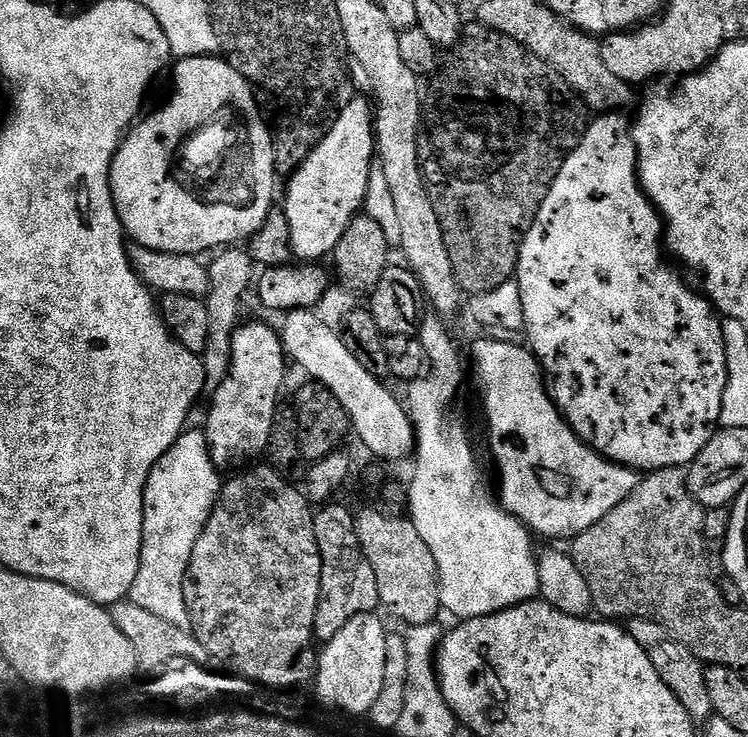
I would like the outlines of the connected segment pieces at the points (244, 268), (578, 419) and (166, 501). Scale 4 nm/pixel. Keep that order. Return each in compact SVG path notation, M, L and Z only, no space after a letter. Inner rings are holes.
M240 246L225 247L223 251L212 257L214 257L212 264L210 260L207 265L212 287L206 297L210 314L210 338L208 339L208 349L202 353L202 359L207 387L215 390L227 378L228 367L232 364L232 336L242 320L240 303L243 302L248 287L251 289L254 284L254 274L252 276L254 263L250 252Z
M619 111L597 115L587 131L587 143L578 145L565 158L562 170L558 170L535 220L523 233L514 281L521 290L522 310L525 312L523 331L526 333L527 347L540 361L541 369L550 381L552 399L556 401L560 415L568 421L576 435L601 456L637 473L647 474L663 468L684 468L691 465L706 446L706 442L710 442L712 433L717 431L720 424L722 398L728 385L728 363L722 320L712 301L704 294L695 296L684 285L683 278L664 261L666 252L662 247L662 237L666 228L655 204L648 199L640 186L638 157L636 144L632 140L630 120L622 115L624 114Z
M186 430L158 458L150 470L144 491L142 550L138 574L130 593L132 603L150 610L150 614L170 622L170 626L191 629L190 614L184 597L184 579L194 550L206 522L216 509L222 487L221 473L212 460L208 437L203 431Z

